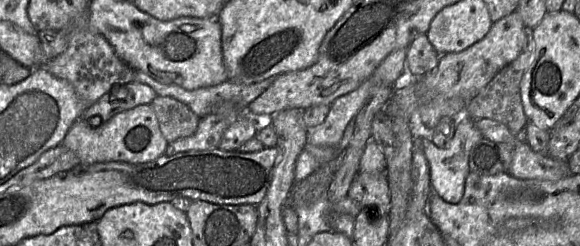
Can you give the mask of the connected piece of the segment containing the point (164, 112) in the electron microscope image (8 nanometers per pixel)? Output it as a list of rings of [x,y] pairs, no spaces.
[[[157,95],[151,106],[168,144],[192,135],[201,119],[187,105],[169,96]]]

